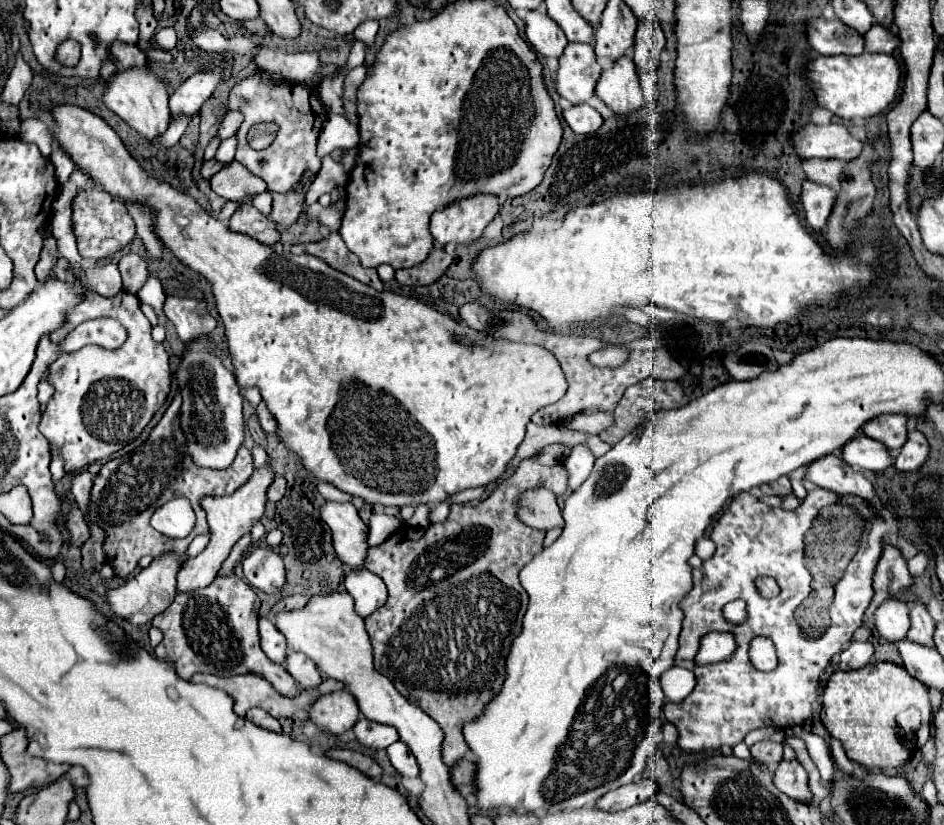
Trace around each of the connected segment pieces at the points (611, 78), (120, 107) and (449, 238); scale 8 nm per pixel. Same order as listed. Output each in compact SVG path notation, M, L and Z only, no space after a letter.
M629 56L619 58L611 70L601 74L595 92L617 116L629 116L643 106L639 76Z
M149 66L127 68L123 72L111 74L107 88L103 92L103 104L123 118L131 128L135 128L143 138L157 138L169 126L169 94L167 84Z
M469 196L451 204L451 208L439 210L431 216L431 236L437 244L445 246L449 242L473 242L481 236L485 226L501 210L497 196Z

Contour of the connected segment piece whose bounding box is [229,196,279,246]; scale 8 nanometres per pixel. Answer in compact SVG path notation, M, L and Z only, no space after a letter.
M251 196L241 200L241 208L231 216L229 228L239 234L247 234L265 246L273 246L279 242L277 226L269 216L263 216L259 210L251 206Z

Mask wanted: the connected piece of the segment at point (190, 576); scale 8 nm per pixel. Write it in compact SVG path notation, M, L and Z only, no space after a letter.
M267 460L261 468L255 466L255 470L253 470L251 478L245 482L245 486L237 488L237 492L233 492L231 496L205 498L203 508L207 512L207 522L209 522L209 528L211 528L211 540L209 540L203 554L199 554L197 558L187 558L181 564L181 568L177 572L177 592L191 592L191 590L207 588L215 580L221 564L229 556L235 542L245 532L251 532L255 520L261 520L261 516L265 512L265 504L267 504L267 488L269 488L271 482L273 482L273 470L271 470L269 460Z

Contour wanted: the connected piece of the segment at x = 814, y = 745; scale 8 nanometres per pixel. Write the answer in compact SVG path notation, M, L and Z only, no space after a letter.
M799 726L799 728L787 728L785 732L787 732L787 734L795 734L795 736L799 736L799 738L805 740L811 758L813 758L813 762L817 764L817 768L819 768L819 772L821 772L823 784L825 784L827 788L831 788L835 768L833 768L833 760L831 760L831 754L829 754L829 746L827 746L827 742L825 742L823 738L811 734L809 730L803 730L801 726Z

